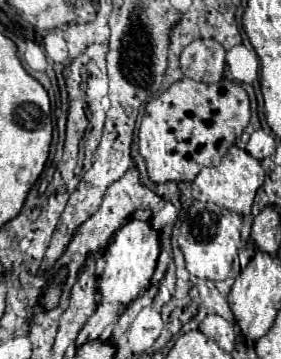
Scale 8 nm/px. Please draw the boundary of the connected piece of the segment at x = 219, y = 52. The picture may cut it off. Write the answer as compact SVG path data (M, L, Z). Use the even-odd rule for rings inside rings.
M199 39L181 53L183 75L203 83L217 83L225 71L225 49L215 39Z

